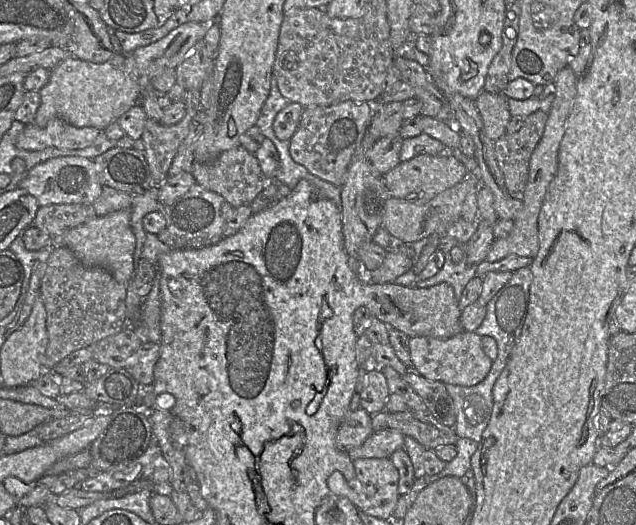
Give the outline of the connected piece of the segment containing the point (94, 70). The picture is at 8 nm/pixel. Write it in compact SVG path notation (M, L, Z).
M188 22L172 30L164 38L144 47L137 48L130 54L117 54L105 63L93 63L71 57L50 70L48 83L39 90L41 103L36 112L34 124L45 127L53 118L60 118L78 127L93 127L105 129L112 122L117 121L125 112L137 104L141 98L141 90L146 88L151 80L166 69L176 69L190 54L199 40L203 40L208 24Z

